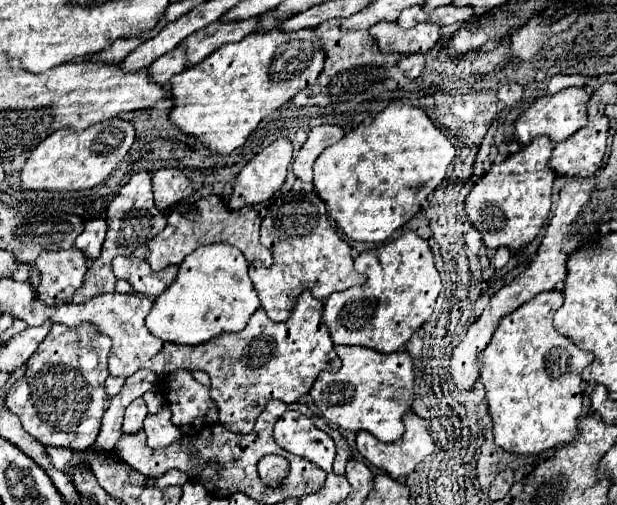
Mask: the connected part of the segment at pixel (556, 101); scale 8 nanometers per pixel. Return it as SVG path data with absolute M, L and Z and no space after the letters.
M568 87L568 89L562 89L556 95L540 97L516 121L516 125L514 125L514 137L518 139L520 145L532 143L532 139L538 137L538 135L548 135L554 143L566 141L572 133L576 133L578 129L582 129L586 125L586 103L588 101L590 101L590 93L584 87Z

